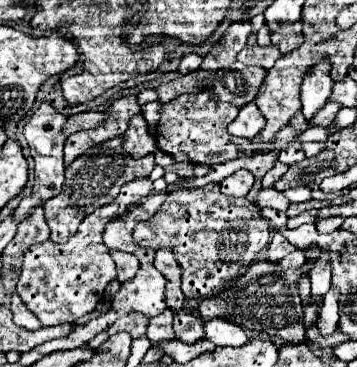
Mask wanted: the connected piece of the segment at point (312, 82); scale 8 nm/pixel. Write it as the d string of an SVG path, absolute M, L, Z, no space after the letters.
M325 65L321 69L311 69L309 77L305 77L303 87L301 87L301 103L303 103L303 115L307 121L311 121L317 111L321 111L331 95L333 89L333 79L329 73L325 73Z

